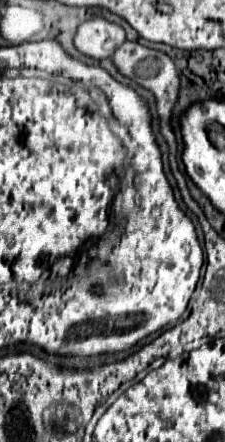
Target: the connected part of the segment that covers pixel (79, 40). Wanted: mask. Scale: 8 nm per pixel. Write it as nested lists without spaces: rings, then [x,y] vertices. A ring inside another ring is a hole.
[[[93,18],[83,22],[75,34],[73,46],[89,58],[109,58],[125,42],[121,26],[107,22],[105,18]]]

